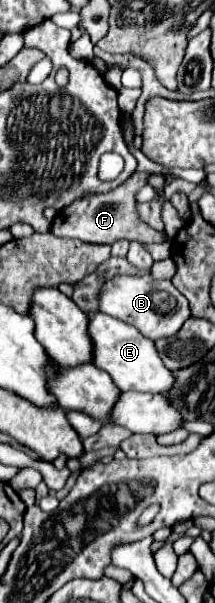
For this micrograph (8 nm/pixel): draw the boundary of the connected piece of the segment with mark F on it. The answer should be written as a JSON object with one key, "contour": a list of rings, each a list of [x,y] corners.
{"contour":[[[135,172],[127,182],[123,182],[121,186],[117,186],[115,190],[111,190],[107,194],[93,194],[93,196],[85,196],[85,198],[73,202],[65,210],[57,212],[57,216],[51,224],[51,232],[57,238],[79,238],[79,240],[91,242],[91,244],[113,244],[117,240],[163,242],[165,236],[157,230],[153,230],[147,222],[143,222],[137,212],[135,196],[147,184],[149,176],[153,176],[153,174]]]}

